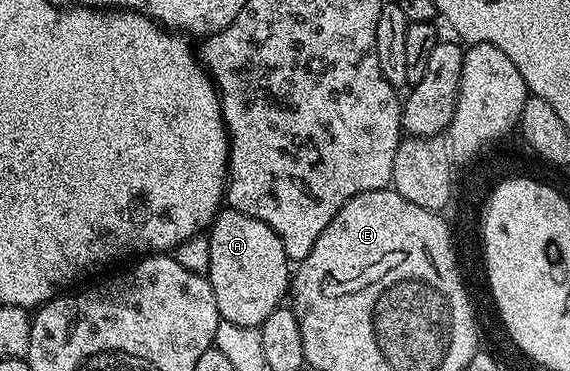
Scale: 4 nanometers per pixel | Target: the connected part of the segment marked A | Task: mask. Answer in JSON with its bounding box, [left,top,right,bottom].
[207,208,291,328]

